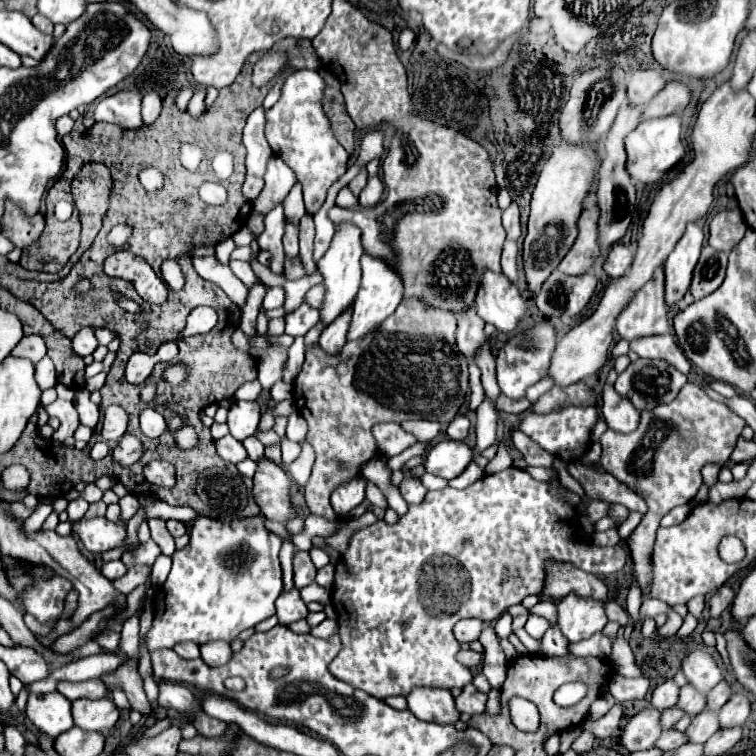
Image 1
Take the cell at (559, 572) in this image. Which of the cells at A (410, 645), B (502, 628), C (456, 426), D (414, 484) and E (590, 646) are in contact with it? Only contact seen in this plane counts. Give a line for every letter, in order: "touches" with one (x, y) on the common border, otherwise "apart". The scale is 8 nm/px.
A: touches (572, 567)
B: apart
C: apart
D: apart
E: apart

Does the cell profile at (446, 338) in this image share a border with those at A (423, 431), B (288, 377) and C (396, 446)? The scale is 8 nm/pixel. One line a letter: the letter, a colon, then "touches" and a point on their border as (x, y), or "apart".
A: touches (423, 419)
B: touches (300, 370)
C: touches (373, 434)

